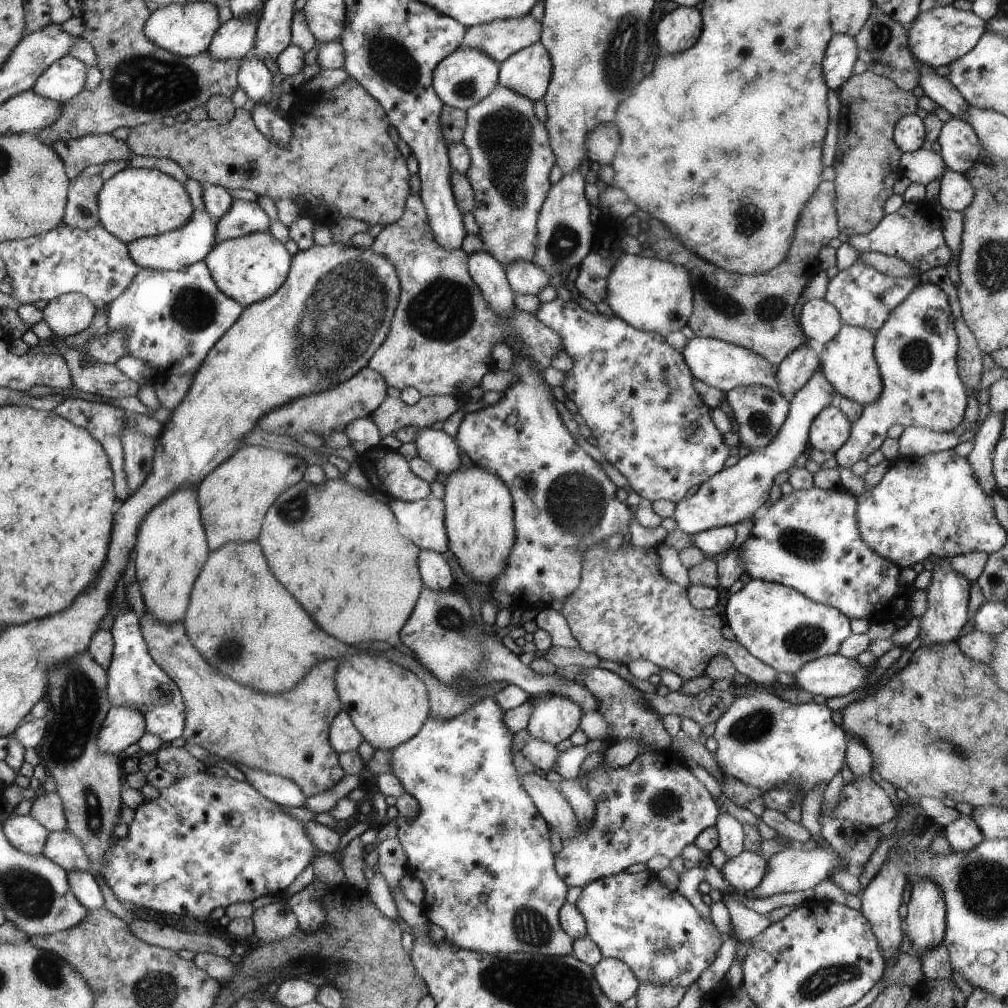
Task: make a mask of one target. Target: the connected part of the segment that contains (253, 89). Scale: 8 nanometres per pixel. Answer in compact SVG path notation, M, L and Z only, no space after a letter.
M245 55L238 59L239 70L236 80L239 87L245 92L248 102L268 103L272 95L273 83L269 70L261 59Z

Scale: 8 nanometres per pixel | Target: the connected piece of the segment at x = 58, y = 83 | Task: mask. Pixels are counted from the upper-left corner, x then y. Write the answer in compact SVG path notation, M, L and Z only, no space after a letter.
M65 55L39 77L33 90L47 98L65 103L84 90L88 64L77 57Z

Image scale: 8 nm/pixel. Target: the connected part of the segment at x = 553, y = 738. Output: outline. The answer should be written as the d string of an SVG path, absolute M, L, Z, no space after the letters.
M549 695L537 697L533 701L528 718L527 732L533 739L551 743L553 746L561 740L568 739L577 730L582 716L580 705L560 697Z

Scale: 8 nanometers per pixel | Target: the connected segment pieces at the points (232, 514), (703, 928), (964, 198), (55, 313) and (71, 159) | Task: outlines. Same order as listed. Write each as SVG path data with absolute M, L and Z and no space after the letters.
M241 444L195 487L200 516L209 536L209 550L231 543L255 541L259 536L265 511L287 488L299 483L306 468L303 459L259 445Z
M645 869L644 871L638 873L627 873L626 871L621 871L609 876L604 876L603 878L594 880L592 883L586 884L580 893L580 897L577 899L575 906L577 910L583 915L585 919L586 935L593 941L593 944L597 945L600 953L603 957L611 957L623 962L623 964L628 965L632 972L636 975L636 979L640 983L651 983L656 985L669 985L681 987L683 990L687 989L690 984L696 982L701 974L703 974L705 968L707 968L716 958L717 951L722 943L722 936L715 928L709 918L704 919L695 909L691 906L691 903L683 898L677 891L671 891L665 886L661 885L657 881L657 874Z
M945 170L939 179L938 203L945 210L961 212L971 202L974 193L966 176Z
M65 293L47 302L44 320L51 330L69 338L87 330L98 311L98 304L81 293Z
M114 133L87 135L68 141L57 141L52 147L65 161L71 179L91 164L107 164L111 160L129 160L133 155L125 141L115 138Z

